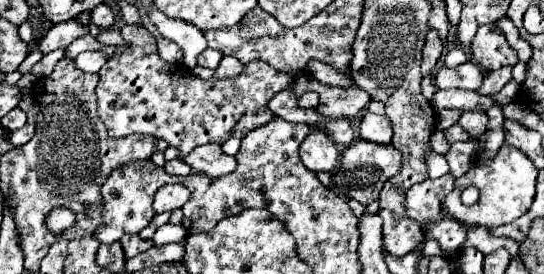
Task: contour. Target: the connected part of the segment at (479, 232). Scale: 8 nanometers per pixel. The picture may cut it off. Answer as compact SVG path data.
M485 226L471 228L469 238L465 242L465 246L473 246L473 248L481 250L483 254L489 254L497 248L506 248L512 257L518 256L520 245L521 242L516 242L512 238L507 238L507 236L493 236L489 232L489 228L485 228Z

